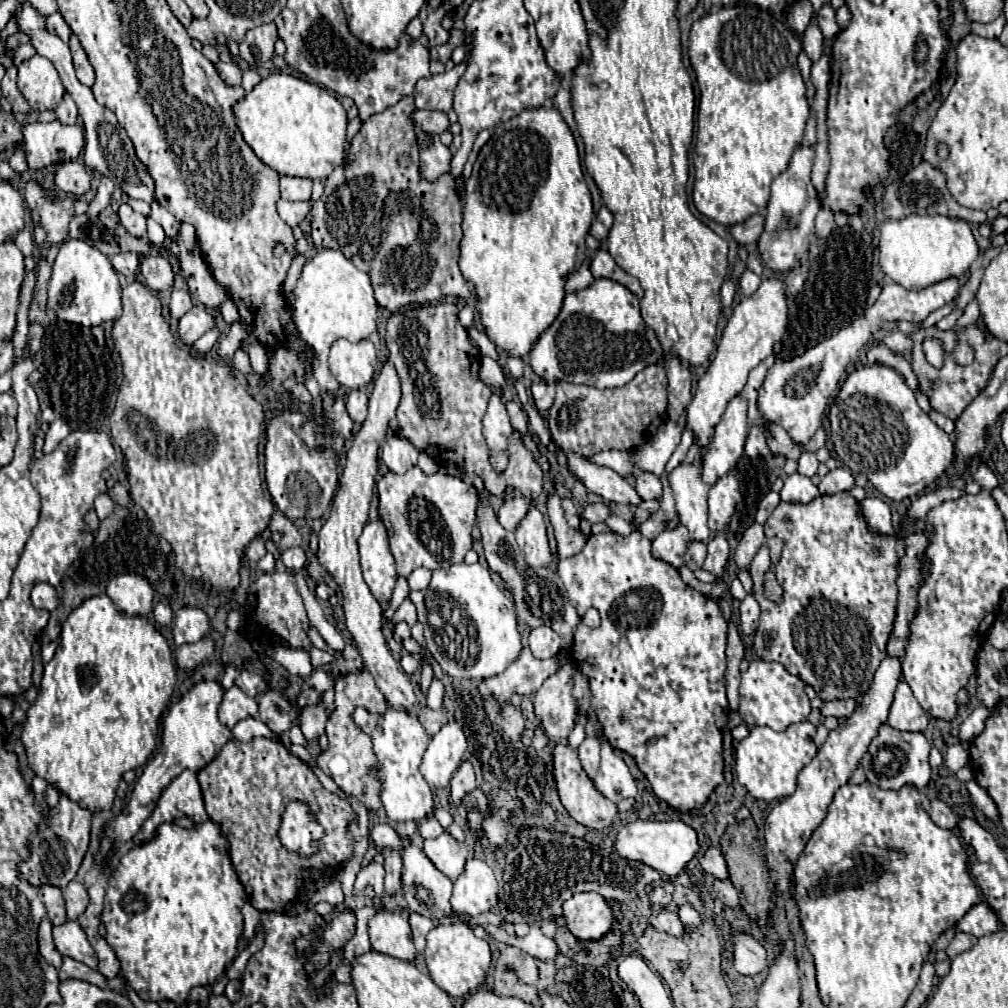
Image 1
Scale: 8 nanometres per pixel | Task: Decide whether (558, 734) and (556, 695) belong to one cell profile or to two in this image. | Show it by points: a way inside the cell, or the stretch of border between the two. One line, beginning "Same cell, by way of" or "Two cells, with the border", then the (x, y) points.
Same cell, by way of (544, 716)

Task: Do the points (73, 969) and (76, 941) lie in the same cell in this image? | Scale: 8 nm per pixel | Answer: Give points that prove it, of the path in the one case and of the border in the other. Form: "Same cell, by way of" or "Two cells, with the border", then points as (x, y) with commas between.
Two cells, with the border (63, 955), (73, 958), (78, 962), (82, 962), (82, 964), (86, 964), (86, 966), (89, 966), (90, 968), (92, 968), (92, 970), (98, 971)

